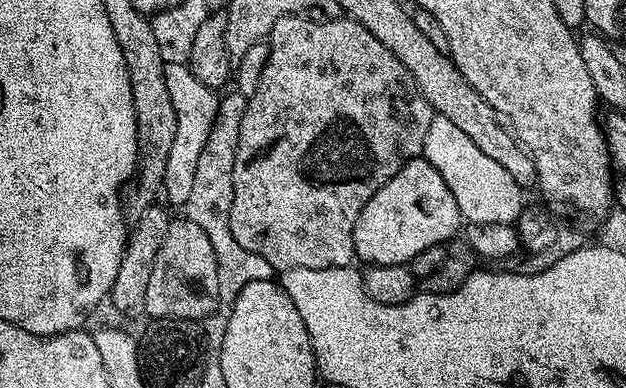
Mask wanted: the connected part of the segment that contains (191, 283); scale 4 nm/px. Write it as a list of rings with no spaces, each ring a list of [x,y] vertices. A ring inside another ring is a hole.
[[[185,216],[171,217],[168,233],[164,236],[164,244],[160,244],[160,252],[156,252],[156,264],[152,264],[152,277],[148,280],[148,293],[144,296],[146,314],[151,319],[175,318],[176,320],[204,320],[218,306],[220,280],[216,276],[216,252],[212,252],[212,243],[200,224],[192,224]]]

